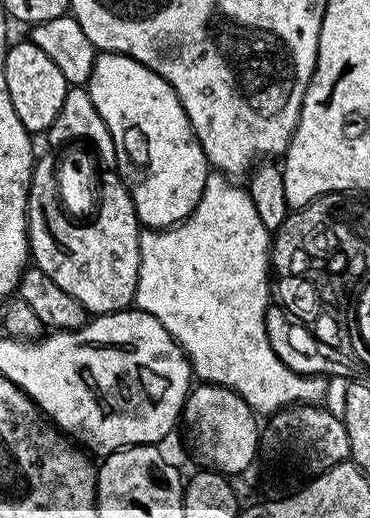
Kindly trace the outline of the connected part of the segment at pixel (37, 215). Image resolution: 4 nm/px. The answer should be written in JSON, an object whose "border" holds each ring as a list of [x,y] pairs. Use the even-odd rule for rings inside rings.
{"border":[[[45,153],[33,164],[33,176],[29,187],[29,254],[32,262],[59,289],[64,289],[83,305],[86,312],[94,316],[109,315],[112,311],[126,310],[133,303],[137,278],[139,277],[139,237],[142,228],[137,221],[133,198],[124,182],[113,183],[113,191],[105,195],[105,211],[101,211],[101,219],[97,219],[97,227],[85,227],[85,231],[77,231],[77,227],[69,227],[65,219],[61,219],[61,211],[57,211],[57,203],[53,203],[53,175],[49,175],[49,163],[54,158],[52,154]]]}

